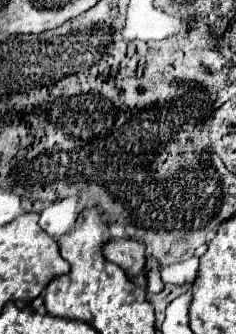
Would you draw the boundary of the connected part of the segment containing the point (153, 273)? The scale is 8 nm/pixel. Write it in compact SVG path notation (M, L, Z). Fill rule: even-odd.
M153 261L147 265L147 291L149 293L159 293L163 289L163 281L159 277L159 263Z

